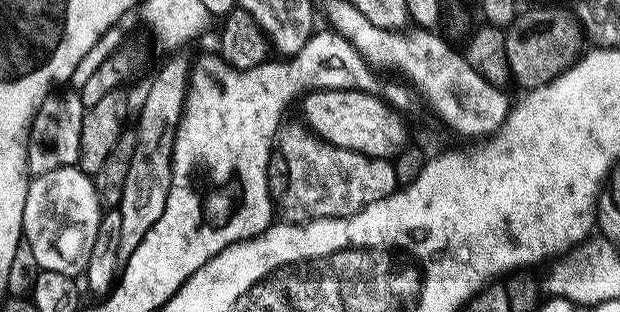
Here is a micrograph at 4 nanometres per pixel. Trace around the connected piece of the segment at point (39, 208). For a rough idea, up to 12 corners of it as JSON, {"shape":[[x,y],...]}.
{"shape":[[79,166],[35,176],[22,239],[37,268],[83,276],[102,204]]}

